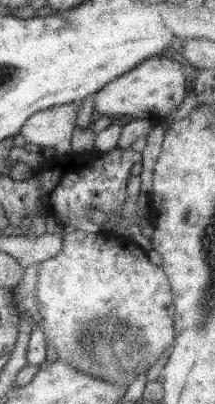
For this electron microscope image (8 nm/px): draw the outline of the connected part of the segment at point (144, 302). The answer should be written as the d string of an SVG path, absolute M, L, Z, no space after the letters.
M101 229L97 233L83 230L75 230L70 233L64 232L63 247L61 251L51 259L42 261L39 266L39 278L33 292L36 298L36 306L33 311L43 317L44 335L47 341L55 347L58 359L65 360L65 363L77 371L83 371L93 377L101 377L105 381L119 382L120 384L130 385L139 373L149 371L161 358L161 354L167 348L175 345L175 303L171 291L170 281L167 274L159 264L151 264L147 251L137 245L130 236L120 236L111 229Z

